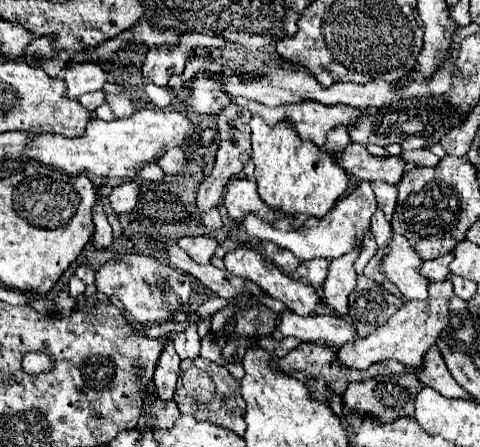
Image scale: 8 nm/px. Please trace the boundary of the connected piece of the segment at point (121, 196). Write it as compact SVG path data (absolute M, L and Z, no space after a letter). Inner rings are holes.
M128 181L128 183L122 183L122 185L114 187L108 199L110 199L110 205L112 205L112 209L116 213L128 213L128 211L134 209L138 193L140 193L138 183L136 181Z

